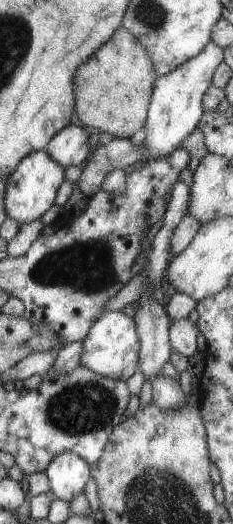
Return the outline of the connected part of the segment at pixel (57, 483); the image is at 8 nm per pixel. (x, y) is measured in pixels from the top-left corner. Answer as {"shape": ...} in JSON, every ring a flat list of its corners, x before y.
{"shape":[[73,452,58,453,44,470,49,482,48,492,56,499,70,502,89,477,90,465]]}

